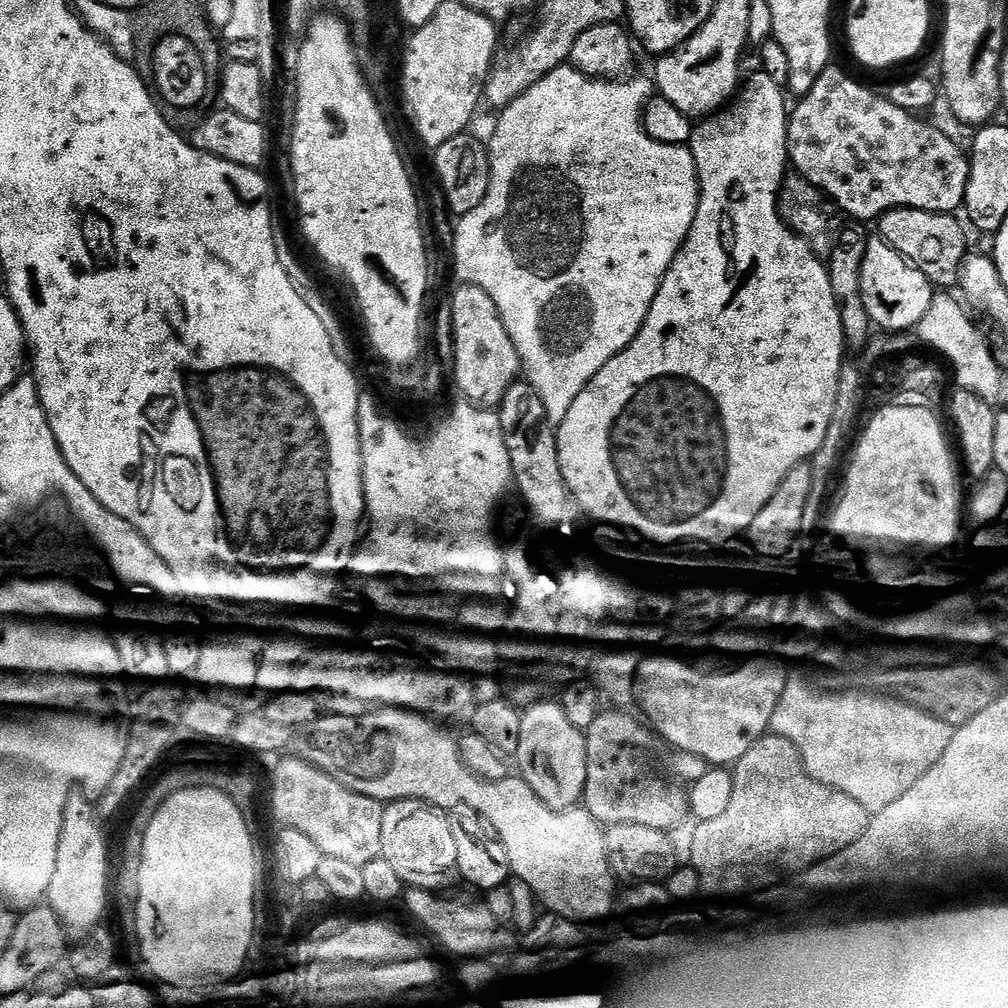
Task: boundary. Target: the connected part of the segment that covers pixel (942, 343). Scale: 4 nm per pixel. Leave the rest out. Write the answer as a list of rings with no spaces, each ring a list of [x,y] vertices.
[[[944,290],[931,300],[916,326],[921,340],[950,360],[956,376],[954,382],[979,392],[989,404],[996,406],[1004,398],[1004,380],[997,360],[977,329],[979,327],[971,320],[961,301],[951,293],[944,293]]]

